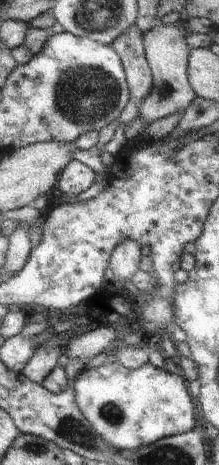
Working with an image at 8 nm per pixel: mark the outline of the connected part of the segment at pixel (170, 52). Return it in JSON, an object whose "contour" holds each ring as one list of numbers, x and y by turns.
{"contour":[[155,22,145,33,145,52,154,80,150,94,138,104,146,124,175,112,185,114,188,106,197,98,189,80,189,55,192,49,186,42,187,31,182,23,166,25]]}

